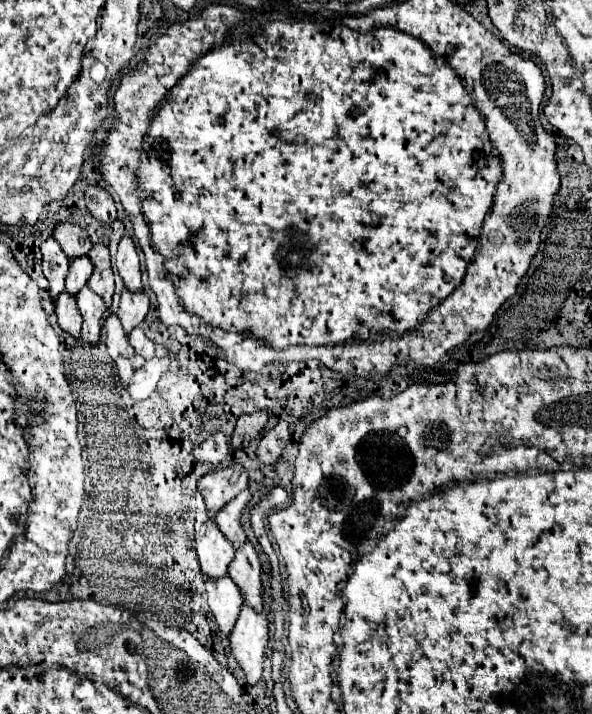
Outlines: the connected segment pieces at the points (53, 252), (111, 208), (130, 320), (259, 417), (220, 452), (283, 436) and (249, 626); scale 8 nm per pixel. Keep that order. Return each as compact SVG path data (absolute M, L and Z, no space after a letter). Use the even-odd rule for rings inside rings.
M48 238L40 246L42 250L42 268L44 276L50 282L50 298L56 298L64 292L64 280L68 274L68 258L64 258L64 252L60 250L60 244L54 238Z
M88 186L86 188L86 206L90 210L90 214L106 224L106 226L112 226L114 220L116 220L116 206L114 206L114 200L112 196L102 190L100 186Z
M124 290L122 300L120 300L120 308L116 314L118 314L120 324L122 324L126 334L130 334L134 328L138 328L142 324L148 308L150 308L150 302L148 302L148 296L144 292L132 294L130 290Z
M264 410L260 412L254 412L254 414L242 414L236 422L236 428L234 428L234 434L230 438L230 444L234 450L238 448L246 448L254 438L260 436L260 432L264 430L266 426L266 420L268 420L268 414Z
M222 432L210 434L200 446L194 446L196 462L220 466L228 458L228 438Z
M278 422L272 430L268 430L262 440L258 442L258 448L256 448L256 454L258 454L258 460L262 464L276 464L286 442L290 438L290 432L288 432L288 424L286 422Z
M242 606L238 622L230 634L230 650L246 674L248 686L262 680L262 660L268 644L268 620L264 612Z

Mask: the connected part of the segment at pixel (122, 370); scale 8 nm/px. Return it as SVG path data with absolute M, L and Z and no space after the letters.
M134 356L134 358L118 358L116 360L116 370L120 374L120 380L124 380L124 382L130 380L132 374L134 374L134 370L138 370L142 364L144 364L144 358L140 358L140 356Z

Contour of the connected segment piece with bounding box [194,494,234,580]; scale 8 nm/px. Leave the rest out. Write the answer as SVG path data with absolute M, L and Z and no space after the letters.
M200 494L194 496L196 504L196 554L204 574L204 580L222 578L228 572L228 564L234 558L232 544L220 534L214 520L208 518L204 498Z

